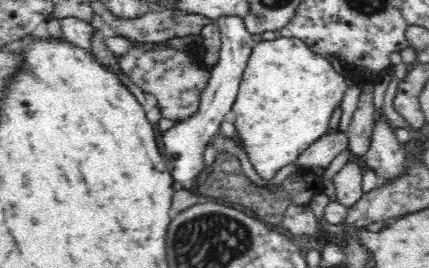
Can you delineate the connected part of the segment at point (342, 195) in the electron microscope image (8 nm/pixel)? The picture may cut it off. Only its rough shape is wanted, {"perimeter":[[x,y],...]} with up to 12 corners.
{"perimeter":[[347,162],[333,177],[337,203],[349,208],[364,196],[362,174]]}

